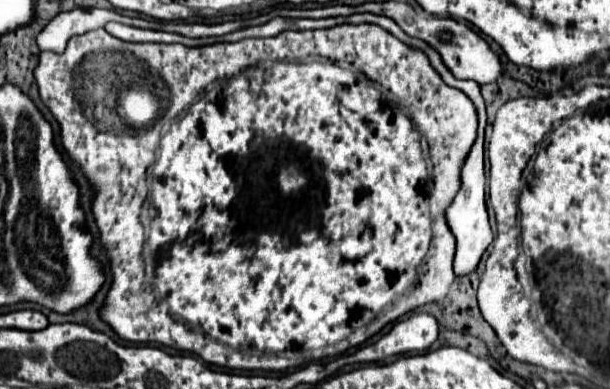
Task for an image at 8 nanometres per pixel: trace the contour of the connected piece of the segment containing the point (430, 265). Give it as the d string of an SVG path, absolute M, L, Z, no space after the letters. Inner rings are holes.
M360 23L360 25L338 25L338 27L330 27L330 29L318 29L318 31L284 31L284 33L276 35L276 37L268 37L268 39L242 39L242 41L238 41L238 43L214 43L214 45L204 45L204 47L186 47L186 45L180 45L180 43L178 43L178 45L176 45L176 43L172 43L172 45L162 45L162 43L160 43L160 45L156 45L156 43L126 43L126 41L116 39L114 35L108 35L106 29L96 29L96 31L90 31L90 33L84 33L84 35L76 35L74 39L70 39L70 41L68 41L68 47L66 47L66 51L64 51L62 55L50 53L50 51L40 53L38 67L34 69L34 77L36 77L36 83L38 83L38 93L40 93L42 103L50 109L50 113L54 115L54 119L60 123L60 141L62 141L64 151L66 151L66 153L70 155L70 159L80 167L80 171L86 175L86 179L90 181L90 185L92 185L94 191L96 191L94 199L92 199L92 215L94 215L96 225L98 225L98 231L100 231L100 243L102 243L106 255L110 257L110 271L112 271L112 285L110 285L110 291L106 293L104 303L102 303L102 307L100 307L98 313L100 313L102 321L108 323L108 325L114 329L114 333L116 333L120 339L124 339L124 341L132 341L132 343L158 343L158 345L164 345L164 347L170 347L170 349L176 349L176 351L188 351L188 353L198 355L202 361L206 361L206 363L210 363L210 365L228 367L228 369L248 369L248 371L254 371L254 369L262 369L262 371L288 371L288 369L296 369L296 367L305 366L310 362L321 361L325 358L341 355L344 351L348 351L350 347L356 347L356 345L368 341L368 339L370 339L372 335L376 335L386 323L398 319L400 315L404 315L404 313L408 313L408 311L412 311L412 309L416 309L416 307L422 307L422 305L426 305L426 303L444 299L447 290L455 280L452 263L452 255L454 255L454 239L450 239L450 233L448 233L448 231L436 231L438 237L436 237L436 239L432 237L432 217L430 217L430 213L434 211L434 207L438 207L440 211L446 209L446 207L452 203L454 195L458 193L458 187L460 187L461 183L461 168L464 161L466 161L466 155L468 155L470 147L474 145L474 137L476 137L476 133L478 133L478 113L476 113L476 107L474 107L474 103L470 101L470 97L466 97L462 91L458 91L458 89L454 89L454 87L442 83L442 77L434 71L434 67L430 67L430 59L426 59L426 55L422 55L422 51L414 51L412 47L408 47L406 43L402 43L400 39L396 39L392 33L382 31L382 27L378 27L378 25ZM316 53L326 53L326 61L322 61L322 59L312 59L312 61L308 61L308 59L304 59L304 61L292 61L292 59L302 59L302 57L316 55ZM330 59L338 59L338 61L352 63L354 69L344 69L344 67L340 67L340 65L336 65L336 63L330 63ZM134 83L146 83L146 87L148 87L148 85L150 85L150 89L154 87L154 95L156 95L160 101L164 101L164 103L182 103L181 109L186 109L186 111L183 111L184 117L180 117L182 116L182 113L177 115L175 112L169 112L169 109L167 108L166 113L168 113L169 117L173 119L178 116L178 119L174 119L174 127L170 127L170 131L166 131L166 135L162 135L162 139L160 139L162 127L157 123L152 128L137 132L134 135L130 135L130 133L118 133L118 115L114 115L114 99L118 99L118 89L122 89L122 87L134 87ZM204 89L206 89L204 97L202 97L202 99L196 99ZM404 107L408 107L410 117L412 117L414 123L410 123L410 119L406 119ZM194 119L196 119L198 127L202 127L202 135L198 135L198 129L196 129ZM414 125L416 125L416 129L420 131L420 135L424 135L424 137L428 139L428 143L430 143L430 159L434 161L434 164L436 163L436 168L433 170L432 177L430 177L430 173L428 173L428 165L426 165L426 159L424 159L424 155L422 155L422 147L418 147L418 131L414 131ZM282 137L292 139L292 141L296 143L296 147L288 149L288 153L292 153L292 159L302 159L302 155L304 155L304 163L306 163L304 171L306 171L306 177L308 177L308 189L306 189L306 191L308 191L308 195L310 195L310 191L312 191L312 197L290 195L288 199L284 199L284 195L278 191L278 179L274 179L274 175L278 175L278 165L276 165L276 159L278 159L278 139L282 139ZM152 163L154 163L154 179L152 179L152 183L150 183L150 199L152 199L152 205L154 205L154 209L156 209L156 215L154 215L152 221L150 221L150 227L148 227L150 231L148 231L148 239L146 239L145 229L142 226L142 223L140 223L140 207L142 207L142 203L144 203L144 199L146 199L146 195L148 195L146 169L148 169L148 165L152 165ZM145 240L146 249L152 249L152 251L154 251L154 263L156 263L156 269L154 269L154 281L148 281L146 271L144 271L144 263L142 263L142 251Z

